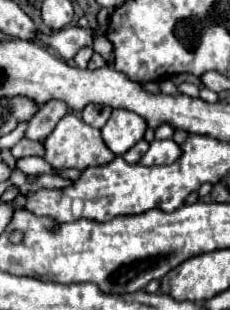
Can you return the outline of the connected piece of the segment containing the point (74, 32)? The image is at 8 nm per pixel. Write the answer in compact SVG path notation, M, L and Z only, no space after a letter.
M73 25L71 27L65 27L61 31L55 31L51 35L39 33L39 41L43 41L45 45L49 45L67 63L73 61L75 53L81 47L93 47L91 33L87 29L83 29L83 27L73 27Z

